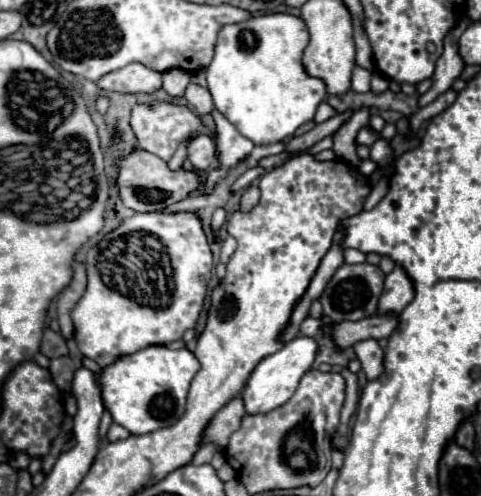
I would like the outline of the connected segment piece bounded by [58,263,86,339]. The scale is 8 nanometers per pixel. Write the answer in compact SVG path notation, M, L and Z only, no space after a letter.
M74 263L72 283L60 293L60 299L58 299L58 323L66 339L74 337L74 325L70 319L70 311L74 309L78 299L84 295L84 291L86 291L86 269L82 263Z

